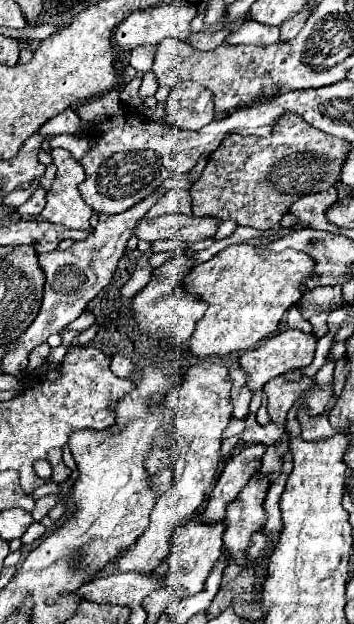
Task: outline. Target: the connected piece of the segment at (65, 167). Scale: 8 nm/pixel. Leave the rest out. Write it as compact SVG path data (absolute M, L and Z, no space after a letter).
M51 149L51 157L57 167L57 177L45 195L47 205L41 211L41 219L67 229L89 229L93 209L81 199L77 189L81 177L85 177L83 167L65 149Z

